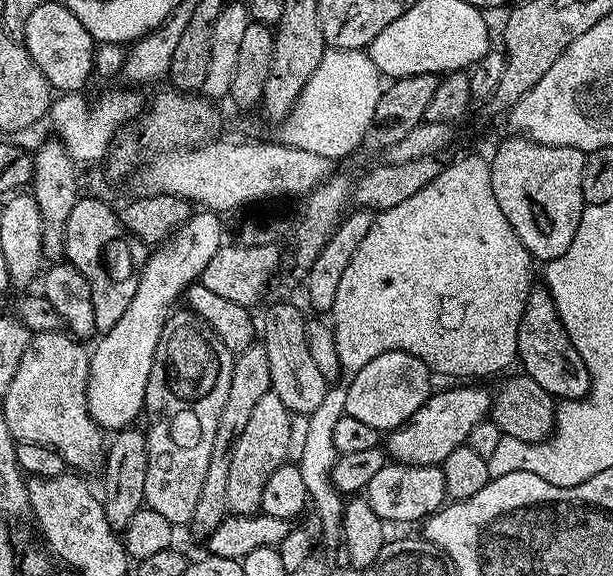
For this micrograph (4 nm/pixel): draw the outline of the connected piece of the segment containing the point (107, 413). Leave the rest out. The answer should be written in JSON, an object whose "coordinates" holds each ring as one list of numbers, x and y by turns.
{"coordinates":[[202,209,178,226,163,243,164,249,173,250,177,246,177,266,149,266,146,270,144,267,143,272,137,275,137,297,131,300,131,308,123,312,123,320,115,324,113,330,104,331,103,336,96,339,97,354,95,350,89,355,87,408,102,431,132,427,137,414,139,418,139,412,144,411,145,385,151,376,153,353,159,344,161,327,171,313,169,305,176,298,178,301,200,279,211,256,215,256,223,245,217,218,214,211]]}

